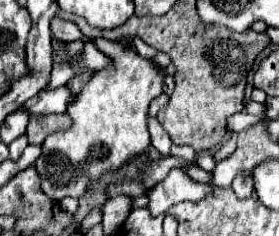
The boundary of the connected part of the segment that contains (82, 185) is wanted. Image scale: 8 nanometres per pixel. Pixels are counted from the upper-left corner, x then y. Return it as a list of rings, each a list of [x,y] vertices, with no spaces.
[[[94,38],[92,40],[96,48],[100,48],[102,54],[110,58],[110,66],[94,72],[90,82],[70,100],[68,104],[68,116],[72,118],[72,126],[64,132],[54,132],[42,142],[42,154],[36,160],[34,168],[40,174],[40,184],[42,192],[50,196],[52,200],[62,200],[64,196],[74,196],[80,198],[86,192],[86,186],[98,178],[100,174],[108,170],[118,170],[124,164],[128,164],[138,152],[144,152],[146,146],[150,144],[150,134],[148,134],[148,106],[150,102],[162,92],[162,82],[164,74],[162,70],[150,60],[142,58],[134,48],[128,48],[120,42],[106,40],[106,38]]]

